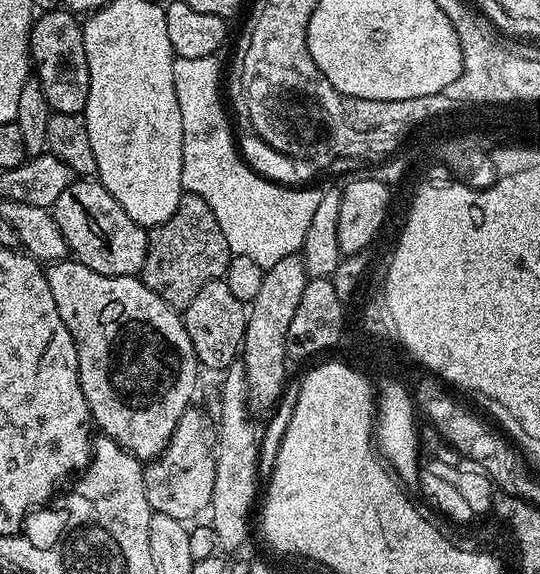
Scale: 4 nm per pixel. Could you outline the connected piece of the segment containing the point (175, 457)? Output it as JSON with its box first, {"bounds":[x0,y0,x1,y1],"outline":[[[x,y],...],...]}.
{"bounds":[144,405,216,523],"outline":[[[199,405],[189,406],[182,420],[176,425],[168,447],[160,453],[159,458],[153,458],[147,463],[144,472],[144,487],[146,500],[157,514],[174,516],[174,520],[191,523],[195,514],[200,514],[212,505],[214,480],[216,479],[216,451],[214,442],[209,439],[208,414],[199,410]]]}

